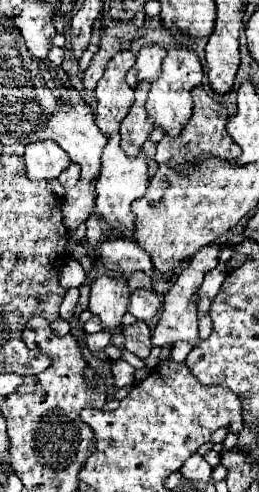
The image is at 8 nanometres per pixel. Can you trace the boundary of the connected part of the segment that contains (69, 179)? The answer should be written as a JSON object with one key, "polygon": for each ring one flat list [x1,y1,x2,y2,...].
{"polygon":[[71,164,57,180,61,182,63,188,73,188,75,182,79,182,79,168,77,168,77,164]]}

